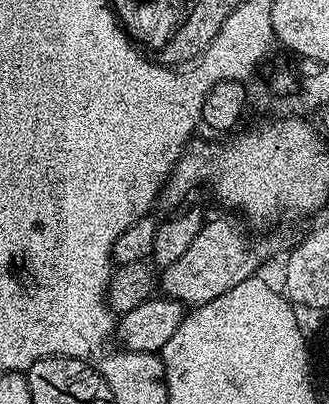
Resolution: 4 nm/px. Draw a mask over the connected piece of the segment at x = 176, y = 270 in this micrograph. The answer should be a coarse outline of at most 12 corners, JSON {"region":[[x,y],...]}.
{"region":[[208,218],[157,287],[194,309],[258,272],[271,247]]}

